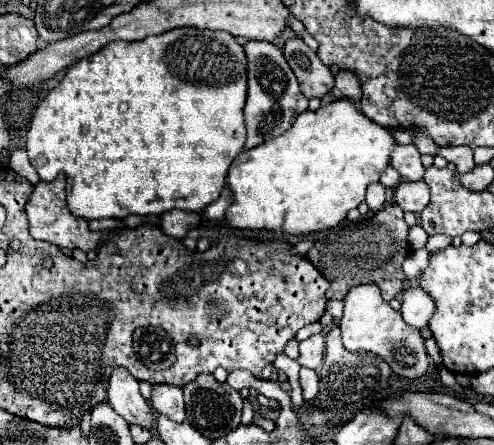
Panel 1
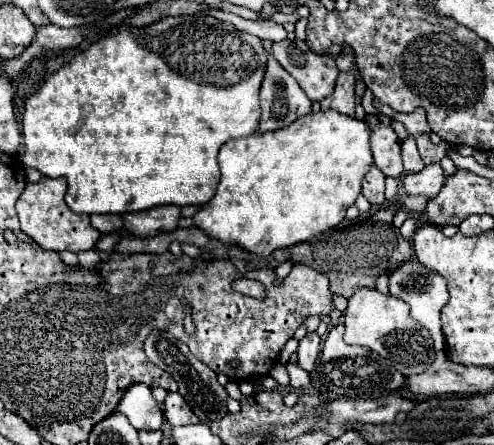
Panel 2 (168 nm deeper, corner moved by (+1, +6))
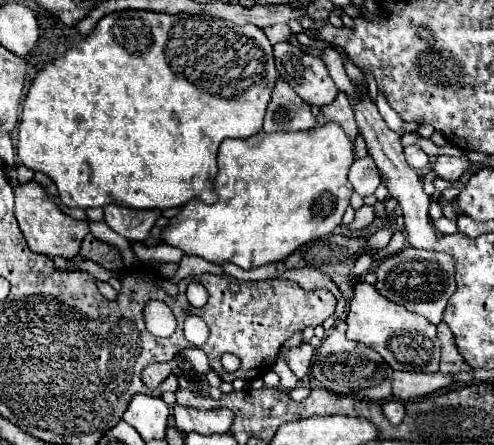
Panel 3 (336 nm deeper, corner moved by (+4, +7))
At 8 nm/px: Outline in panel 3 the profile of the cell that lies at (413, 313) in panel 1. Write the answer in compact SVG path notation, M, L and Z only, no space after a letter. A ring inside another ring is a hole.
M413 247L383 259L375 269L375 289L393 303L399 303L419 315L425 315L433 325L439 325L449 297L455 293L455 261L447 253L419 251Z

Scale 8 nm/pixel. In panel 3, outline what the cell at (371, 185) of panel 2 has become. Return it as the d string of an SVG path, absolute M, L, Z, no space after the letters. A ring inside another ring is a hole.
M371 157L357 159L357 161L351 165L349 181L351 181L353 189L355 189L361 197L365 197L365 195L373 195L375 189L379 187L379 183L381 183L379 169L377 169L375 161L373 161Z

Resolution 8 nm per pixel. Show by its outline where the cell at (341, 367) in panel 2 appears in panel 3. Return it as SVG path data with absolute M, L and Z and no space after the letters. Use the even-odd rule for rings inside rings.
M339 321L335 329L321 341L321 347L315 351L315 363L311 365L311 375L315 381L319 381L325 389L337 395L357 397L357 399L369 399L369 401L381 401L391 395L391 375L393 369L375 353L375 349L351 341L345 337L347 323Z

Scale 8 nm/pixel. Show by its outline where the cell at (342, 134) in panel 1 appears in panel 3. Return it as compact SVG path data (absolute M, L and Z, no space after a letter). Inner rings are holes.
M327 123L299 133L257 133L249 139L225 139L217 154L218 173L213 189L219 201L207 205L193 199L181 207L171 225L161 229L163 243L179 247L183 255L197 255L215 265L233 263L241 269L253 269L277 263L297 251L301 245L321 239L341 225L353 189L349 187L349 167L353 165L353 143L339 125Z

